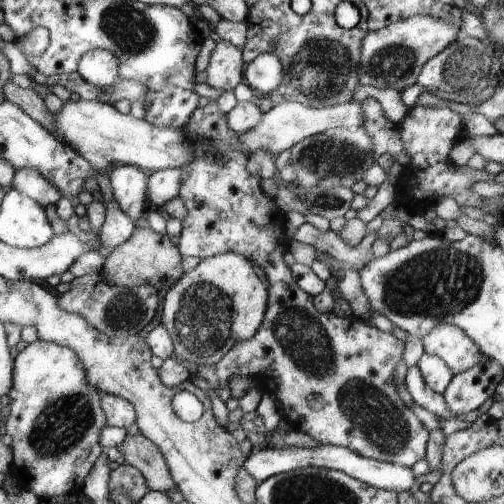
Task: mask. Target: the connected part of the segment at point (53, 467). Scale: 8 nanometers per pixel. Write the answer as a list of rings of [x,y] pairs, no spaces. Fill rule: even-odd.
[[[36,340],[16,356],[14,387],[10,388],[9,398],[10,412],[4,420],[3,432],[13,438],[10,450],[14,470],[11,473],[16,477],[19,489],[30,490],[42,502],[57,496],[80,494],[92,466],[105,452],[100,438],[102,430],[108,425],[101,408],[100,393],[90,384],[81,360],[70,348]]]

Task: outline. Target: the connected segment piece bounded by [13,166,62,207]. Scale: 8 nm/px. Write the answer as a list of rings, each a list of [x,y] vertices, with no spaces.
[[[28,166],[15,171],[13,188],[22,192],[24,196],[38,200],[42,207],[56,205],[62,198],[54,184],[50,184],[38,170]]]

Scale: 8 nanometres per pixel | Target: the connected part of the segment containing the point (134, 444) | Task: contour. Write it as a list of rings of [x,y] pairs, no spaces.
[[[141,433],[136,436],[128,435],[126,440],[118,445],[118,450],[124,454],[124,463],[145,474],[146,482],[152,491],[165,493],[177,489],[162,452],[146,436]]]

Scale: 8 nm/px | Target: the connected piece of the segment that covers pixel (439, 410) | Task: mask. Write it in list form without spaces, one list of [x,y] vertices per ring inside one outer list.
[[[417,366],[408,368],[408,374],[406,374],[405,378],[405,386],[416,405],[436,415],[436,417],[439,417],[442,414],[452,416],[452,412],[448,410],[446,400],[444,400],[440,394],[433,392],[426,386]]]

